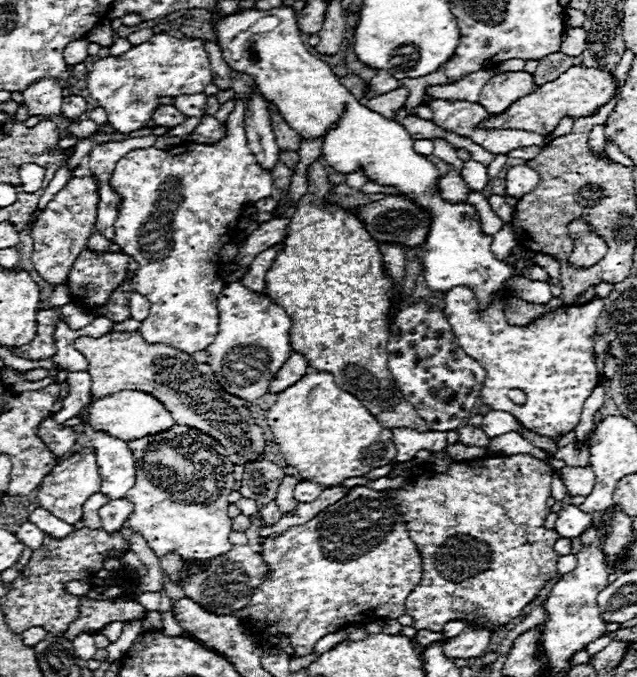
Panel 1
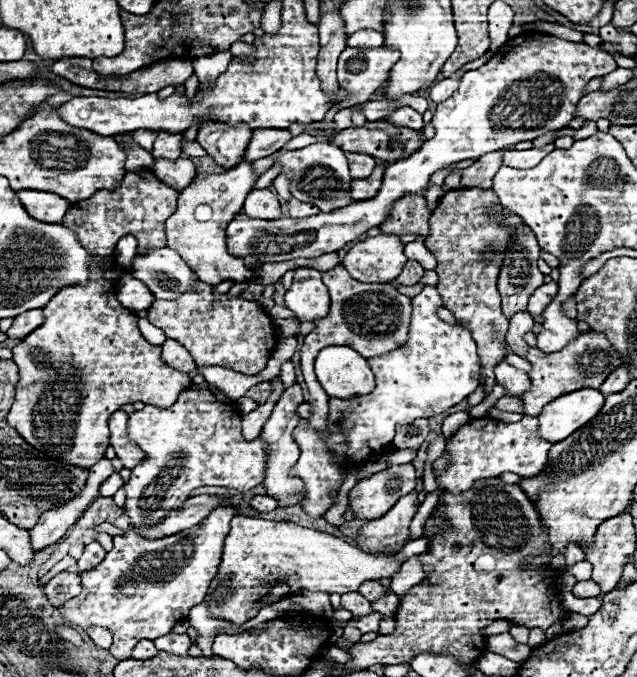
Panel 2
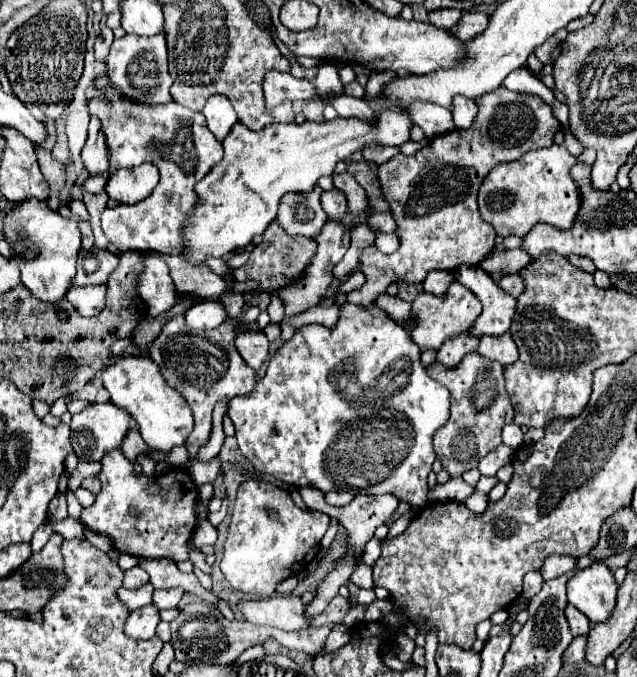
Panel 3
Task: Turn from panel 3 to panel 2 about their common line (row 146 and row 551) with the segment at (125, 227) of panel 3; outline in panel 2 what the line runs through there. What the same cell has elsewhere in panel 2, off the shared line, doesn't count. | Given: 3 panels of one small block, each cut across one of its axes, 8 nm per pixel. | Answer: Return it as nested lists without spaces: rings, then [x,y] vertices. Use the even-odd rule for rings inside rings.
[[[220,504],[220,506],[212,508],[210,514],[200,524],[196,524],[184,532],[160,538],[160,540],[146,540],[146,538],[138,536],[134,530],[114,536],[114,548],[106,554],[106,558],[100,566],[82,574],[82,594],[68,600],[60,608],[62,616],[70,624],[76,624],[84,630],[90,624],[110,628],[110,632],[114,634],[114,644],[110,648],[112,654],[118,660],[130,658],[132,648],[136,646],[138,640],[142,640],[142,638],[154,640],[156,636],[164,636],[164,634],[172,632],[172,626],[176,622],[184,620],[188,616],[190,608],[204,600],[208,584],[210,584],[212,576],[216,576],[216,572],[218,572],[218,564],[222,558],[224,540],[230,532],[228,524],[230,524],[232,516],[234,516],[234,506]]]

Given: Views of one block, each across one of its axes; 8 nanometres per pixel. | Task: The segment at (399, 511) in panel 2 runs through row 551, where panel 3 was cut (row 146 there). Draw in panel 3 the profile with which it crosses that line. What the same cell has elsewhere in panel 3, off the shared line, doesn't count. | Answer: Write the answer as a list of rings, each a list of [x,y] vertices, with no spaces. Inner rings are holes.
[[[370,144],[370,146],[364,146],[364,150],[362,150],[362,156],[368,162],[374,162],[378,166],[392,160],[396,154],[400,154],[400,148],[388,148],[382,144]]]

